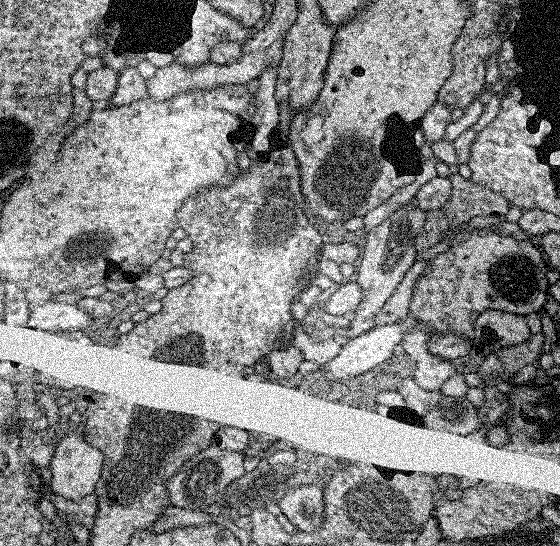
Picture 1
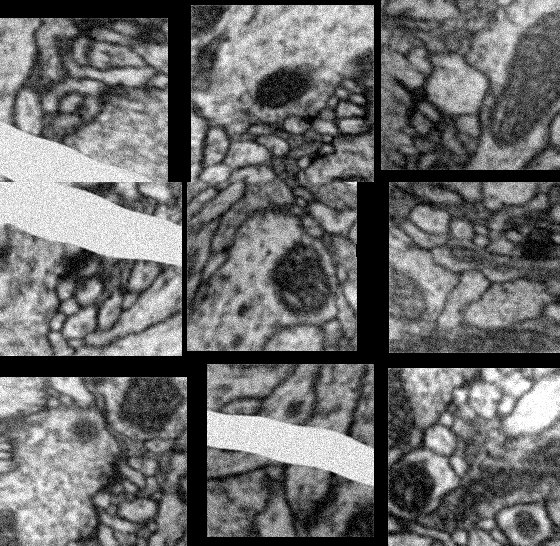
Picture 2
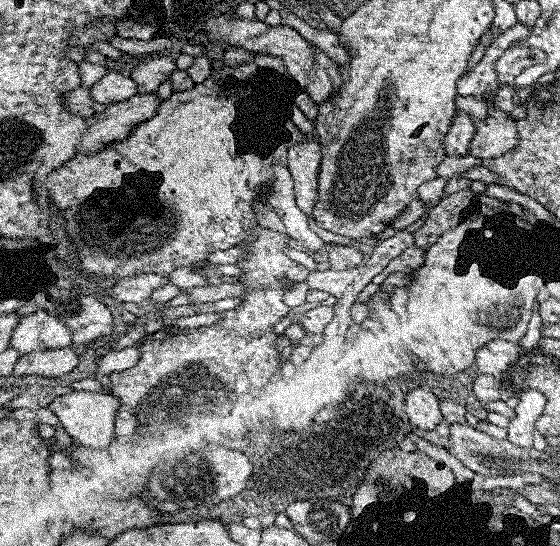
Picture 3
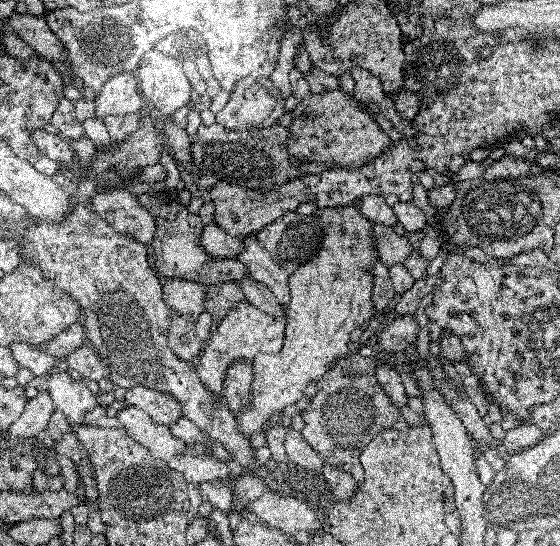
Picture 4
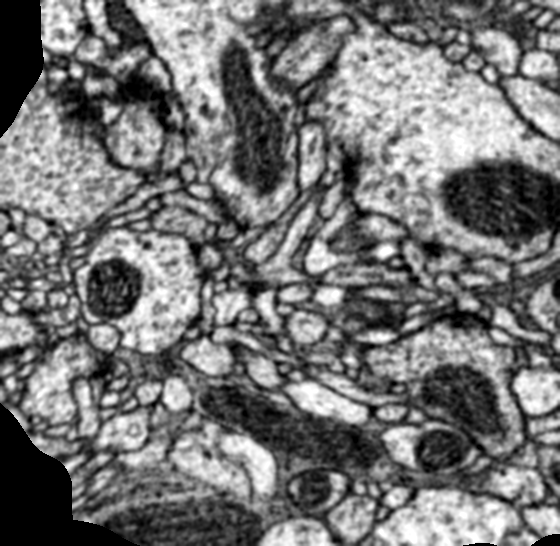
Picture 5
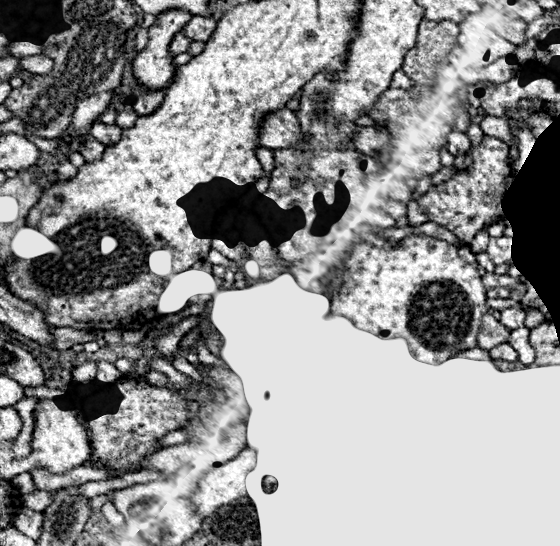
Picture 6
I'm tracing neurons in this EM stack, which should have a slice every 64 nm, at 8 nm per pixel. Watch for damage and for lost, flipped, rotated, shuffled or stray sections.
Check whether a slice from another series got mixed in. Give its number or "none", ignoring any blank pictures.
4

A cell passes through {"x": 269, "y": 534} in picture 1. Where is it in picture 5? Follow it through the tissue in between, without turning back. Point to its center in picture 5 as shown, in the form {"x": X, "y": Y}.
{"x": 352, "y": 520}

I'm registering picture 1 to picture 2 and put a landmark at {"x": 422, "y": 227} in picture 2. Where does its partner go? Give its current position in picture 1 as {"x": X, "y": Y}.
{"x": 423, "y": 391}

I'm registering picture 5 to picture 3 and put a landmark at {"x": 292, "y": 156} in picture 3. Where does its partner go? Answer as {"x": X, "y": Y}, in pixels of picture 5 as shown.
{"x": 328, "y": 120}

